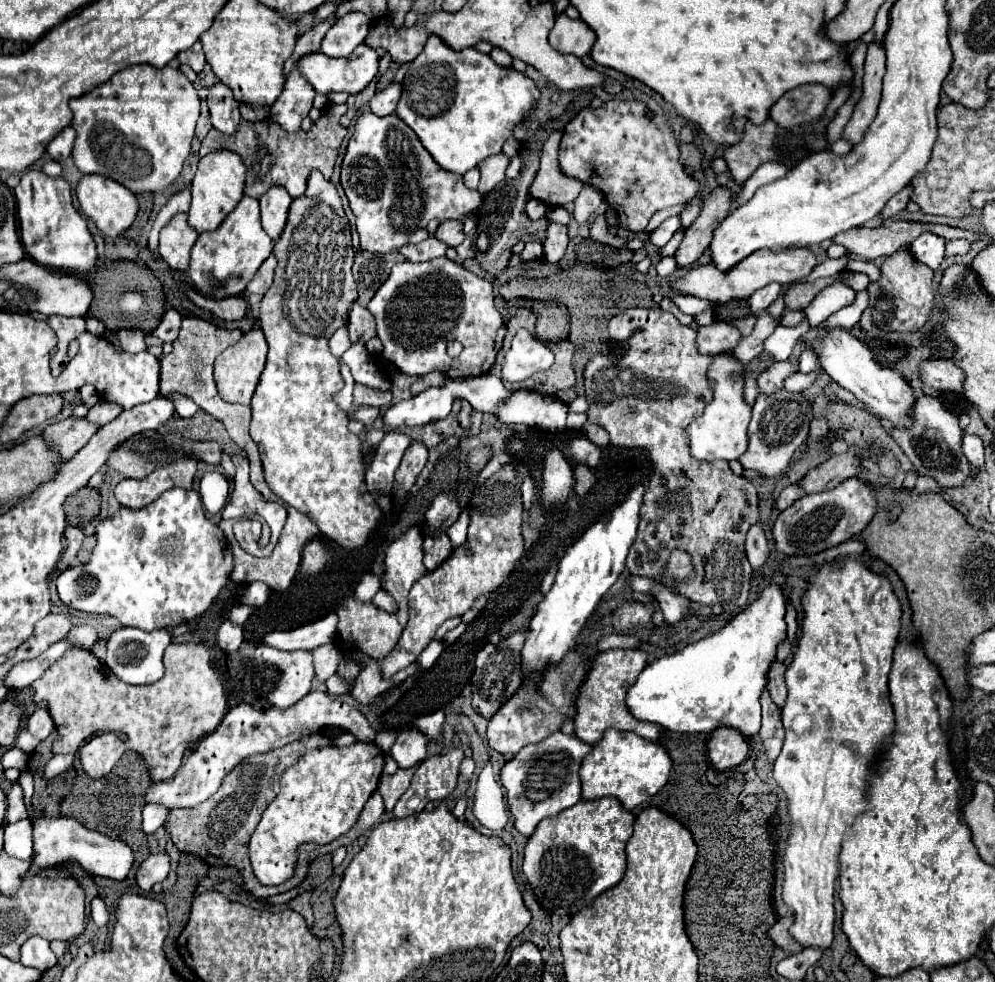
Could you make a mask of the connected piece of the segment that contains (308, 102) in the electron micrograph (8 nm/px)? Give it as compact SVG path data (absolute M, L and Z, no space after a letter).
M294 63L292 71L286 77L284 91L280 93L280 97L270 107L272 121L276 121L288 133L300 131L302 119L312 109L314 95L316 95L316 91L310 89L310 83L304 79L298 65Z

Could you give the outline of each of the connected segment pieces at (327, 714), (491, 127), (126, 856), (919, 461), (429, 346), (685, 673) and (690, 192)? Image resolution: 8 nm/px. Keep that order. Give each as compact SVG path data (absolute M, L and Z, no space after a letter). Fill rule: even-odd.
M312 691L308 693L302 701L288 709L276 709L270 707L268 711L260 713L252 705L242 703L234 709L230 709L220 725L200 739L196 749L186 757L184 765L176 771L174 781L168 783L154 783L152 789L148 791L146 801L148 803L162 803L168 809L178 809L178 807L192 807L202 801L206 801L210 795L214 795L226 777L226 773L236 767L244 757L254 755L254 753L266 753L276 747L284 747L292 741L298 741L300 737L320 733L326 727L340 727L356 735L358 741L374 741L376 731L374 727L366 721L366 717L352 705L342 703L340 699L330 697L328 693Z
M428 37L424 51L410 63L410 69L402 81L402 97L398 101L396 115L418 135L422 145L442 169L464 175L486 157L502 151L504 141L512 135L512 127L528 117L538 97L540 91L524 73L498 67L490 55L476 51L474 47L456 53L438 37Z
M24 769L20 773L18 779L22 791L24 791L24 803L28 809L28 819L32 821L32 837L34 837L34 863L30 867L30 871L42 871L46 867L52 867L56 863L64 863L64 861L76 861L84 871L100 875L100 877L110 877L120 881L120 877L126 877L132 863L134 863L134 855L132 849L120 841L120 839L110 839L104 837L102 833L84 829L84 825L80 825L76 819L66 819L66 817L46 817L40 815L36 811L36 807L32 805L32 795L34 795L34 785L32 785L32 773L28 769Z
M930 395L916 397L910 417L912 417L912 425L908 429L898 429L890 423L886 423L886 427L890 427L888 429L890 435L900 445L900 449L908 455L916 471L920 475L928 475L936 479L942 487L962 485L964 477L968 477L970 473L970 463L962 453L962 429L958 425L958 417L952 415L948 409L944 409L944 405Z
M446 257L426 263L396 263L386 283L368 303L368 311L378 323L384 357L402 373L414 377L430 371L442 371L444 375L470 373L470 377L488 373L506 335L506 325L494 307L492 283ZM454 339L464 345L464 351L452 359L446 355L446 343Z
M776 585L764 587L760 597L754 599L742 613L732 617L732 621L718 633L648 663L626 693L628 713L640 721L678 733L712 733L718 727L734 727L744 737L752 737L760 731L760 693L766 685L768 669L776 659L778 643L786 637L784 613L786 599L782 589Z
M610 99L602 103L598 109L584 107L566 127L560 143L560 171L568 177L576 177L584 185L590 185L598 189L604 199L618 211L626 215L626 227L636 233L644 231L650 217L664 207L672 205L686 205L690 199L698 195L700 183L692 179L686 169L680 163L680 147L672 133L670 119L666 119L662 113L654 113L648 109L644 101L630 99L630 101L618 101Z

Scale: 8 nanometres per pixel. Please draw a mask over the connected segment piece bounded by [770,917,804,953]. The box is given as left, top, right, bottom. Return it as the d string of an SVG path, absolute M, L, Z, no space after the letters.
M780 917L772 925L772 929L770 929L770 937L784 951L788 951L788 953L800 953L804 947L800 943L796 943L796 939L792 939L792 935L790 935L792 923L794 923L794 917Z

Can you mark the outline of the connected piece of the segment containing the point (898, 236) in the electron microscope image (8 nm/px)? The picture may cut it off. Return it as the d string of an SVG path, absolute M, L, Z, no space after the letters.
M894 221L888 225L880 225L874 229L866 229L866 227L856 227L856 229L848 229L844 233L838 233L832 241L838 245L844 245L850 253L860 255L868 261L874 261L878 257L884 255L892 255L898 249L902 249L904 245L910 245L914 239L918 239L922 233L934 233L938 237L942 237L944 241L952 241L952 239L966 239L970 243L974 243L978 239L978 233L972 231L964 231L964 229L954 229L954 227L946 227L946 225L930 225L930 223L912 223L912 221Z

